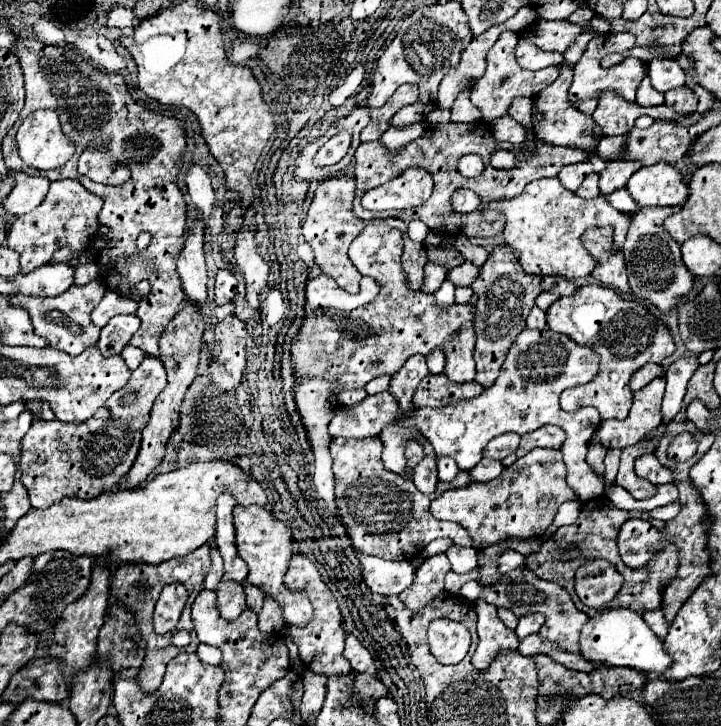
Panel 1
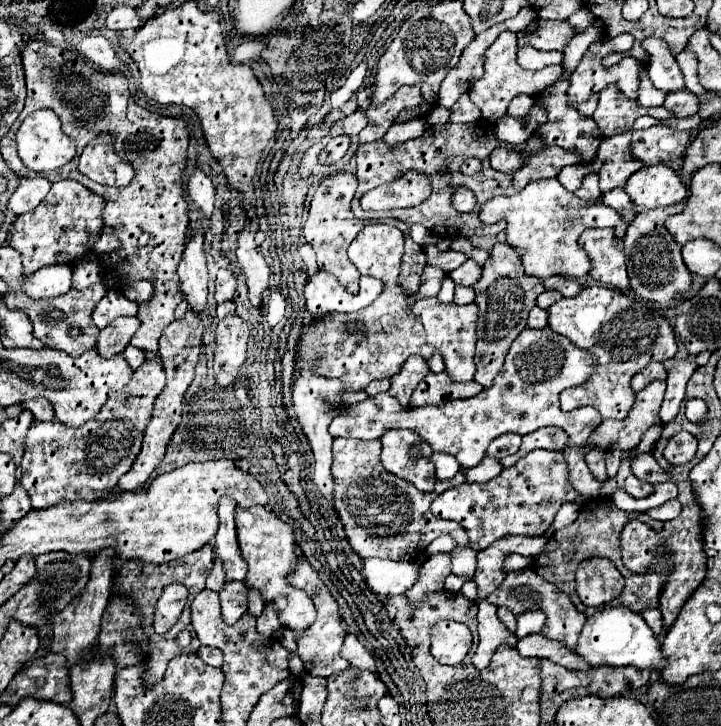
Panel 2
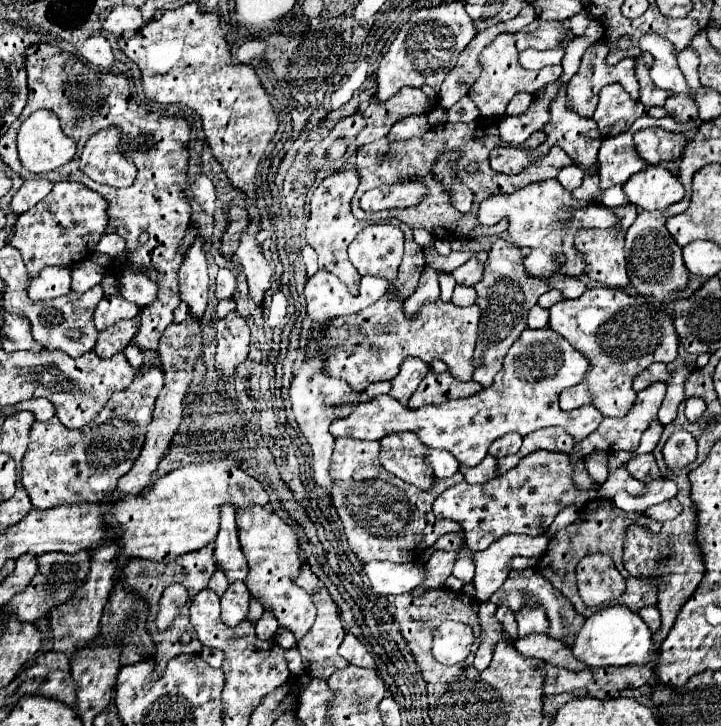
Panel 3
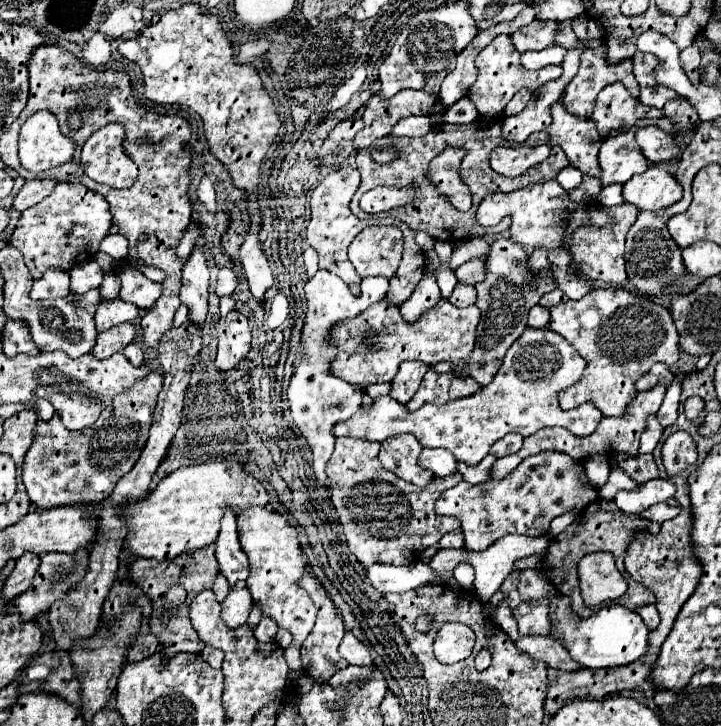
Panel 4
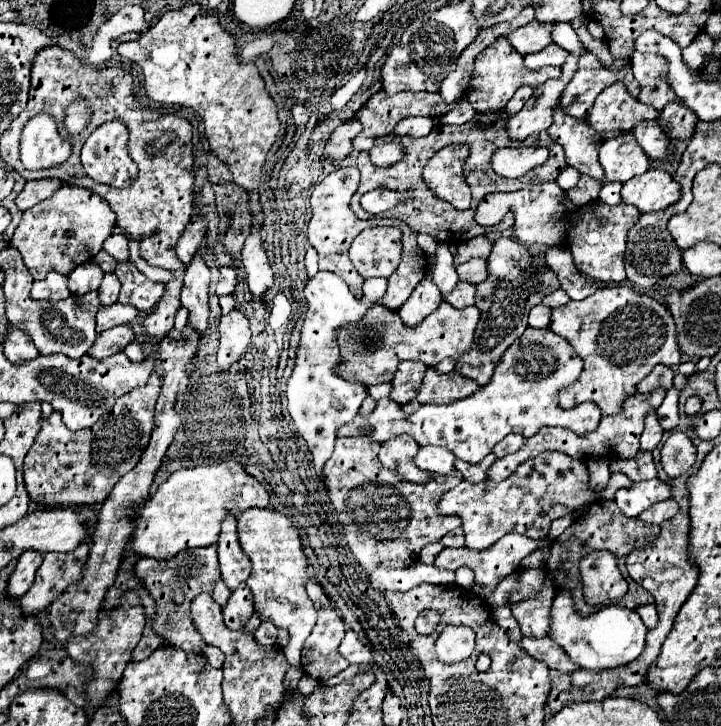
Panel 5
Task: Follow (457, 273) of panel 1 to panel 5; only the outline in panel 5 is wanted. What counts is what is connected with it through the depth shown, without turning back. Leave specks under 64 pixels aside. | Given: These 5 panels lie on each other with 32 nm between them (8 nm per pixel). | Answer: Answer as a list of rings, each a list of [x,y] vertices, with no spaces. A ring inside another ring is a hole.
[[[472,258],[464,264],[460,264],[456,268],[458,272],[458,278],[462,282],[470,282],[470,284],[480,284],[486,276],[488,276],[488,270],[486,270],[486,260],[484,258]]]

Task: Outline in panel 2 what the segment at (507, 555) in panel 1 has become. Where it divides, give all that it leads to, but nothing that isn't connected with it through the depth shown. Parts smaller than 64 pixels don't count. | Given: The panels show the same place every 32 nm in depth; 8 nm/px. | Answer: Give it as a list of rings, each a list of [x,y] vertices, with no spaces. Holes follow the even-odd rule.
[[[508,554],[508,556],[504,558],[504,572],[528,568],[530,564],[532,564],[532,558],[524,558],[524,556],[520,556],[520,554]]]

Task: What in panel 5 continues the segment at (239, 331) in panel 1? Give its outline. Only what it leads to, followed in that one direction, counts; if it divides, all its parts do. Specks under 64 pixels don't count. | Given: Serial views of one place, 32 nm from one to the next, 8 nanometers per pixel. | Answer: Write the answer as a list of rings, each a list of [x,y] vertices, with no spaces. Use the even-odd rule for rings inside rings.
[[[232,310],[230,314],[220,318],[220,348],[218,348],[218,366],[230,368],[238,362],[250,344],[250,326],[246,316],[240,310]]]

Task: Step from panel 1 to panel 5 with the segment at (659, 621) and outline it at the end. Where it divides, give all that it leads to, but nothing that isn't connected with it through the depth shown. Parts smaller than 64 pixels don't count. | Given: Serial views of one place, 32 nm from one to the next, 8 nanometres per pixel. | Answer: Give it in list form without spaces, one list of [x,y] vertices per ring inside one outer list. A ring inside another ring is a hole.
[[[654,604],[640,606],[640,608],[636,608],[636,612],[640,614],[640,618],[644,620],[644,624],[646,624],[650,630],[652,630],[652,628],[656,628],[656,624],[658,624],[658,612],[656,612]]]

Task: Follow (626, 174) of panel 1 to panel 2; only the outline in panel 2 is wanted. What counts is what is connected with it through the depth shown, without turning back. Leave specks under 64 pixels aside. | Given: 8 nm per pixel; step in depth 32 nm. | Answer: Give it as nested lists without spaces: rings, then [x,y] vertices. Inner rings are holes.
[[[631,133],[620,134],[602,138],[598,148],[598,158],[604,160],[604,166],[600,170],[600,190],[610,192],[610,188],[622,188],[628,178],[638,172],[644,164],[640,160],[632,160],[628,148],[630,148]]]

